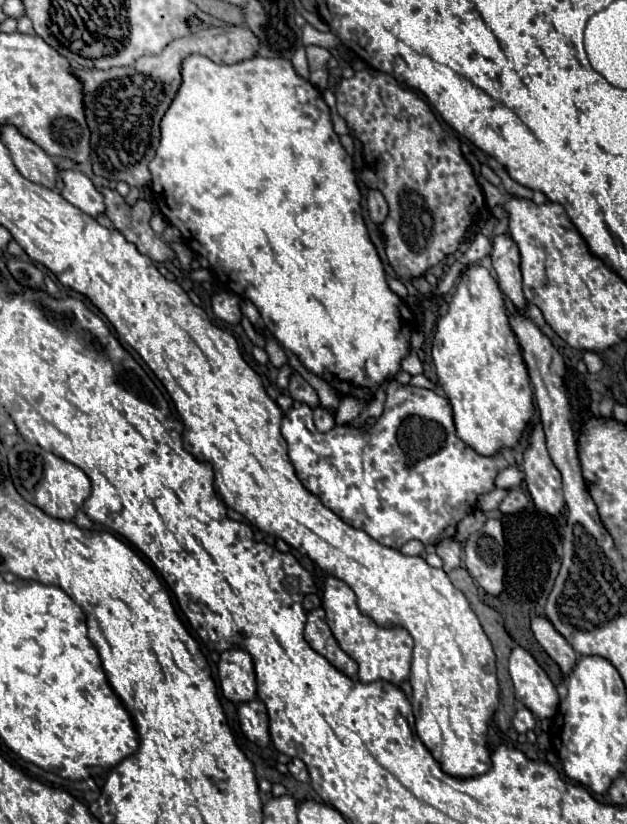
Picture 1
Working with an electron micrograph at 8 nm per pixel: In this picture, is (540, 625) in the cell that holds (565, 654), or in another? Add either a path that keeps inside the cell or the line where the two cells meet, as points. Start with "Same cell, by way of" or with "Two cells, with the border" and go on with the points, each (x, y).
Same cell, by way of (556, 640)

